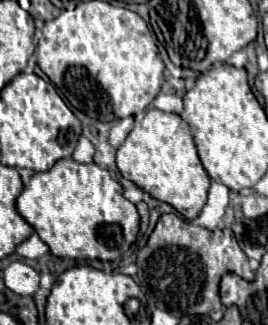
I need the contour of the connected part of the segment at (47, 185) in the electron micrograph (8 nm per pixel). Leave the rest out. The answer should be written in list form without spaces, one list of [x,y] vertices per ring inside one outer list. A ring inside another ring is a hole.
[[[60,159],[52,169],[34,173],[20,169],[26,183],[16,199],[18,213],[34,227],[38,237],[50,247],[56,257],[70,257],[78,261],[114,261],[136,241],[138,211],[122,195],[122,185],[96,163],[76,163],[74,159]]]

